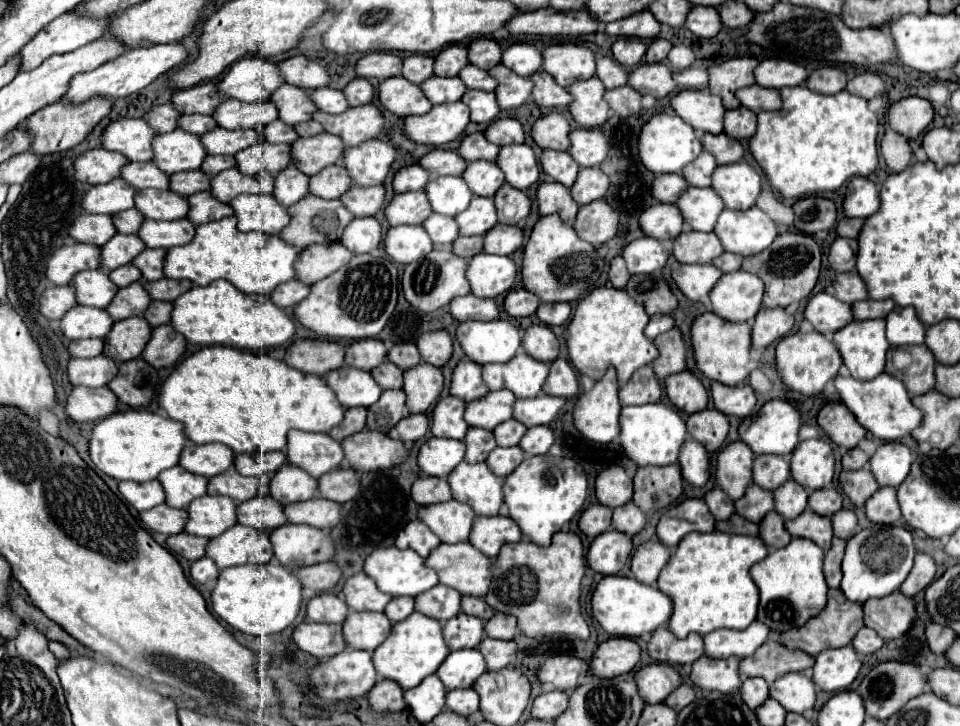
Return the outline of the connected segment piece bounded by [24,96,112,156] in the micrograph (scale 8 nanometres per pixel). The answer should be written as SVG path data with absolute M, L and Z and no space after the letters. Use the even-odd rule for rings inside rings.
M94 96L92 100L86 100L84 104L72 104L68 100L58 100L58 102L50 104L50 106L42 108L40 112L32 114L24 122L26 130L34 136L32 150L42 156L42 154L52 154L52 152L62 152L62 150L74 148L76 144L80 144L92 132L92 128L104 116L110 114L110 108L112 108L112 102L106 96Z

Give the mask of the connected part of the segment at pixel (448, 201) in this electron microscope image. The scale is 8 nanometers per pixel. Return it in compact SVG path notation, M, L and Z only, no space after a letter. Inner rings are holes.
M458 176L432 178L426 184L424 194L430 202L432 212L452 216L452 218L464 212L464 208L468 208L472 200L472 192L468 192L468 186Z

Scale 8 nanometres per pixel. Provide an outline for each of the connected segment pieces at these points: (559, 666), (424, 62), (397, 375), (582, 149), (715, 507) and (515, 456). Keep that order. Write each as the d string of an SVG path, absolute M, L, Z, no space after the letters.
M552 656L548 658L538 670L536 670L536 678L542 684L550 684L556 690L574 690L578 686L578 678L582 672L588 670L588 664L580 658L574 656Z
M412 54L402 60L402 76L414 84L422 84L422 80L434 76L434 58L424 54Z
M382 362L378 364L378 368L374 368L372 372L372 378L376 380L376 384L382 388L382 390L388 390L388 388L400 388L402 386L402 370L392 366L392 362Z
M576 128L570 134L570 148L568 154L576 160L580 168L600 166L600 160L608 154L608 140L598 128Z
M712 488L710 492L706 492L704 502L716 520L724 520L734 514L734 502L720 488Z
M496 446L488 458L486 458L486 466L500 478L506 478L508 472L512 472L512 468L516 468L520 464L520 460L524 458L524 452L520 450L520 446L510 446L510 448L500 448Z

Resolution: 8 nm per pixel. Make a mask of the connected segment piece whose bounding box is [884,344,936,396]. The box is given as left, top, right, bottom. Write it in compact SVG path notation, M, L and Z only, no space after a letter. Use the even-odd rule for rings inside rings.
M924 344L922 346L906 346L904 350L912 356L910 366L906 366L902 370L896 368L894 362L892 362L892 352L888 352L884 372L888 372L890 376L898 376L898 380L904 382L910 396L920 396L920 394L926 394L926 392L934 390L936 358L932 356L932 352Z

